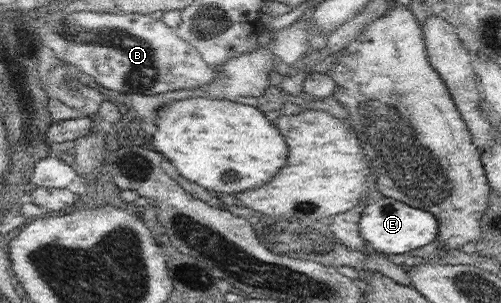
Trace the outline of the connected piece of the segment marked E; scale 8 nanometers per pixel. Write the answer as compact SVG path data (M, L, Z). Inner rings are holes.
M379 195L370 200L360 216L362 239L371 248L384 254L406 253L434 242L438 235L438 226L438 219L430 211L422 211L400 203L397 199Z

